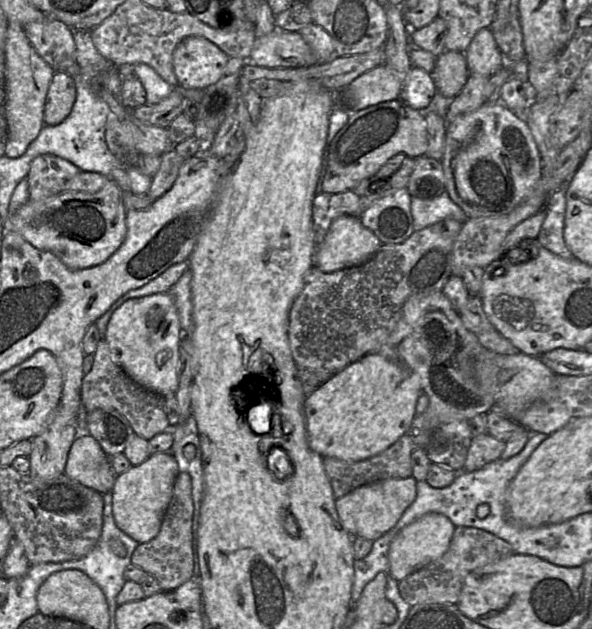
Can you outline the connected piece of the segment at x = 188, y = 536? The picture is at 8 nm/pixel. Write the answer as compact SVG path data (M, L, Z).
M179 472L159 533L150 541L138 544L133 551L131 564L153 575L160 586L160 591L173 591L193 578L193 509L191 477L187 472Z

